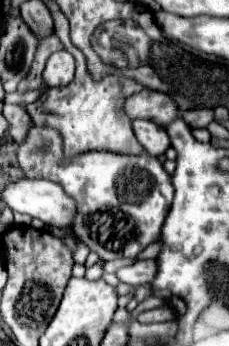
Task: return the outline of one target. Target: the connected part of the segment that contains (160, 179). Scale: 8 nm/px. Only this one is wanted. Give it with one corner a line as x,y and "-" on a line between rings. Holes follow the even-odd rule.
32,126
26,140
18,144
18,162
28,178
56,180
56,184
60,184
66,194
76,200
76,214
70,230
104,262
134,258
148,244
158,240
174,198
172,178
158,158
146,152
140,156
126,156
98,150
66,160
60,132
48,126
-
44,144
48,150
40,152

